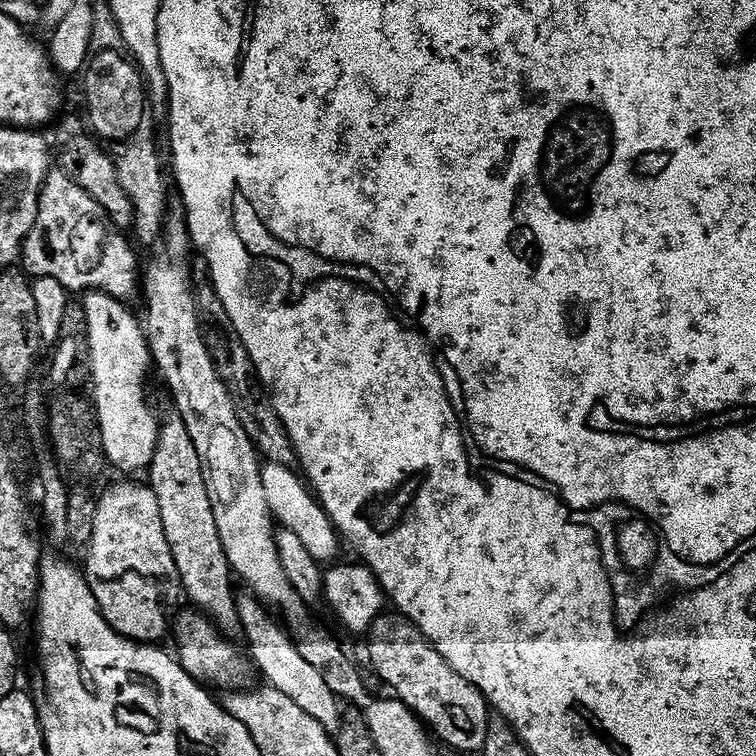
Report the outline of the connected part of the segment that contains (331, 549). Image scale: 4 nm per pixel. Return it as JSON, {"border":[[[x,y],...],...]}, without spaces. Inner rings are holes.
{"border":[[[268,462],[262,468],[262,486],[266,490],[269,513],[283,527],[289,528],[298,539],[306,545],[306,550],[318,562],[332,560],[340,552],[341,537],[333,526],[332,520],[324,512],[323,505],[315,495],[306,487],[305,481],[292,473],[291,467],[279,462]],[[305,488],[305,489],[304,489]],[[280,520],[281,521],[280,521]]]}

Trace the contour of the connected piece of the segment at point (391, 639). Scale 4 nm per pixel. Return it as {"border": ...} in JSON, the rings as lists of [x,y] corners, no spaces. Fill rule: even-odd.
{"border":[[[401,619],[399,623],[400,632],[372,630],[367,633],[368,656],[372,659],[377,674],[396,691],[393,692],[395,699],[401,700],[412,712],[416,713],[419,719],[433,733],[436,731],[450,747],[457,748],[460,752],[483,753],[490,715],[488,701],[469,680],[462,678],[458,670],[454,670],[454,666],[450,666],[450,662],[446,662],[446,658],[442,658],[442,654],[438,654],[436,647],[420,633],[420,629],[412,621]]]}

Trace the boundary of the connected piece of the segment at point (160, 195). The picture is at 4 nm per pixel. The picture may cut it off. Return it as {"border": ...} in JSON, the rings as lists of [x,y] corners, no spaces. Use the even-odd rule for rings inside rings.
{"border":[[[152,105],[145,109],[143,123],[138,133],[131,142],[123,149],[122,162],[120,161],[117,172],[119,182],[122,184],[123,192],[131,200],[133,227],[139,242],[153,246],[159,241],[163,233],[164,219],[167,216],[167,207],[170,203],[166,180],[162,174],[162,158],[156,138],[156,116],[157,111]]]}

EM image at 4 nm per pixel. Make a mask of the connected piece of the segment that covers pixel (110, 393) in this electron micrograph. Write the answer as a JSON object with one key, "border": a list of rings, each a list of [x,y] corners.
{"border":[[[88,294],[83,300],[91,356],[92,393],[105,461],[126,474],[147,471],[160,437],[159,419],[156,420],[144,396],[146,374],[152,366],[147,335],[139,319],[132,317],[123,303],[103,294]]]}

